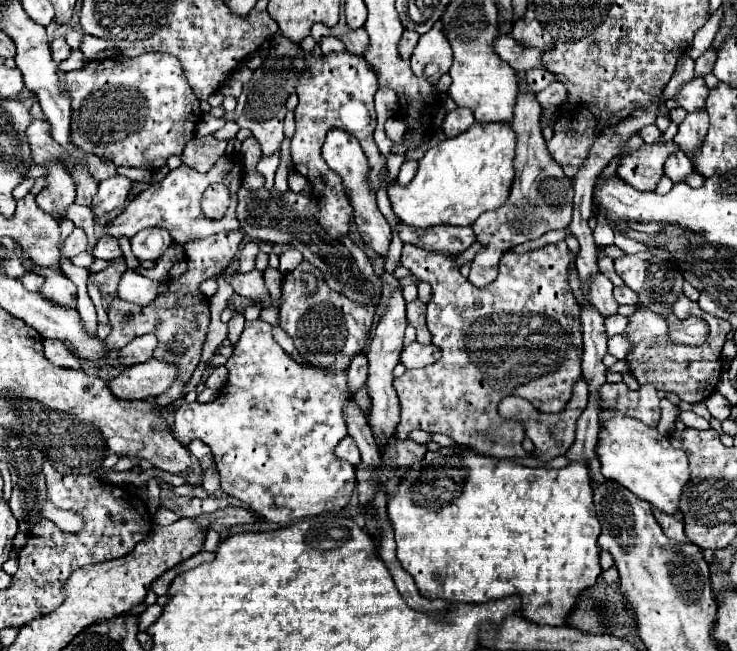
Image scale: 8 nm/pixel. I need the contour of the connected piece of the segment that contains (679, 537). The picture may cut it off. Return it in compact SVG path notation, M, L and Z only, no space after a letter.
M653 509L653 515L655 515L655 519L659 521L659 525L661 525L661 529L663 529L663 533L665 533L667 537L671 537L671 539L675 539L675 541L687 541L681 519L677 519L677 517L673 517L673 515L667 515L667 513L659 511L659 509Z

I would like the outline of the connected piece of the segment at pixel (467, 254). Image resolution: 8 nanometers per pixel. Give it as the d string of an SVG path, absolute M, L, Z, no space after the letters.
M476 241L475 243L473 243L473 245L469 247L469 249L467 249L465 252L460 254L456 258L456 262L455 262L456 267L460 268L465 263L473 261L475 255L480 251L480 249L481 249L481 244L479 242Z

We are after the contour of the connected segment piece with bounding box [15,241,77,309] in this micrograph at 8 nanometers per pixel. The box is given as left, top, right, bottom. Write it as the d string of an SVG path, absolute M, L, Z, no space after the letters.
M15 241L15 243L17 243L17 255L19 255L19 259L23 261L23 265L25 265L29 271L39 273L39 275L45 277L45 283L41 285L39 293L41 293L47 301L51 301L51 303L55 303L55 305L63 305L63 307L75 309L75 307L77 307L77 287L75 287L59 269L55 269L55 267L39 267L37 263L33 263L31 257L27 255L27 251L23 251L23 249L19 247L19 241Z

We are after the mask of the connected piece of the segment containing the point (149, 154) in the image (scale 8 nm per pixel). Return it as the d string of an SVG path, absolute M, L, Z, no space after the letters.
M145 53L127 59L91 61L79 71L69 71L63 77L63 91L71 97L71 141L83 153L113 161L117 167L141 167L157 171L171 155L181 155L187 141L195 137L195 127L201 121L199 99L187 85L179 61L175 57Z

